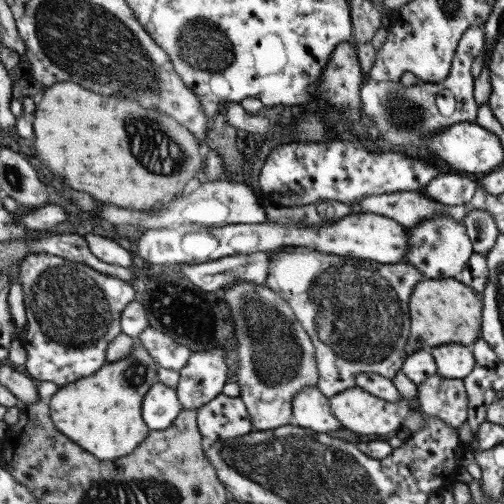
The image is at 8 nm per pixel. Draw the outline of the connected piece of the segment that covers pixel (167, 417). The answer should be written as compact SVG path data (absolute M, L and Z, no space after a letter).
M156 382L142 401L142 418L150 430L168 428L183 409L176 389Z

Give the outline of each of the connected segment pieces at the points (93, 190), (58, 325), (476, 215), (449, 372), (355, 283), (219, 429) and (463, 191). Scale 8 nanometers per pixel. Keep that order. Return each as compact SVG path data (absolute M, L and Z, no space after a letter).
M58 82L44 89L32 115L34 150L52 170L55 180L89 194L101 203L129 210L148 211L181 194L184 186L203 172L205 158L200 156L201 142L175 118L159 110L144 110L138 102L120 96L94 94L74 82Z
M28 253L16 266L26 309L26 332L20 339L27 352L26 374L35 381L55 382L59 388L94 374L107 363L108 344L121 334L121 312L134 301L132 285L46 253Z
M486 210L468 212L468 216L463 220L463 226L476 253L486 254L494 247L499 236L498 226Z
M464 345L436 346L430 352L435 358L437 373L444 378L466 378L475 365L471 348Z
M290 246L275 249L269 258L265 285L288 301L292 312L312 338L319 374L316 386L324 396L330 398L351 389L355 386L355 376L361 372L375 372L393 380L408 355L405 350L411 329L408 298L416 284L425 279L414 265L404 262L380 265L375 261Z
M222 393L197 410L197 425L207 442L237 438L254 430L244 401Z
M445 172L431 180L419 192L431 201L437 201L442 206L468 204L474 197L477 183L464 174Z

